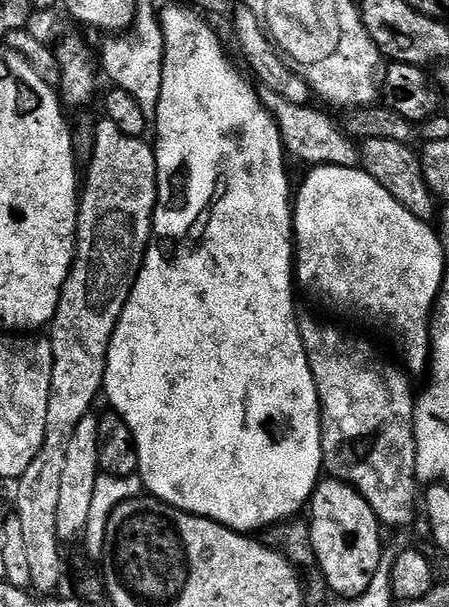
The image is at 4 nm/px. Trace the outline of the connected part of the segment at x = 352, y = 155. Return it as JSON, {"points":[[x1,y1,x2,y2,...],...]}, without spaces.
{"points":[[262,88,259,96,266,111,274,116,283,149,292,160,294,158,306,164,338,164,342,168,356,168,361,163,362,154,352,142,354,140,345,131,340,132,333,120,315,106,292,104,268,88]]}

